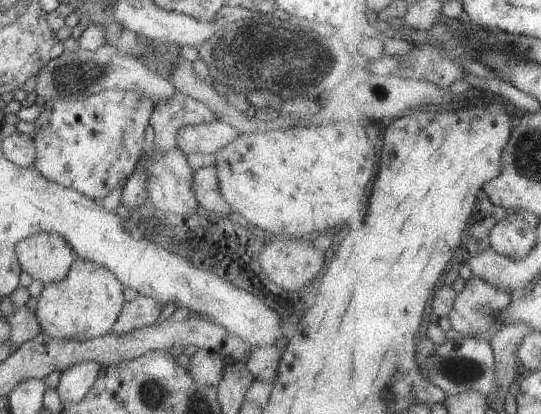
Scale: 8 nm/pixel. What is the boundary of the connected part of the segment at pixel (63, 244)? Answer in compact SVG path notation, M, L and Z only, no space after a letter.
M49 232L19 240L16 254L22 270L44 284L64 280L76 258L64 237Z

